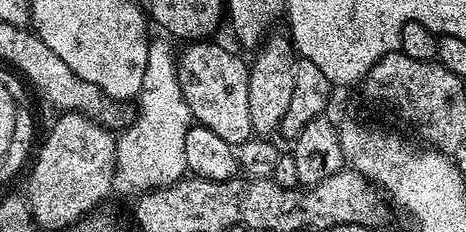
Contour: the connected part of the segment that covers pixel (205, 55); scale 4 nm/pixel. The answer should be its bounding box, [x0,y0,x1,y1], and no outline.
[174,39,253,146]

